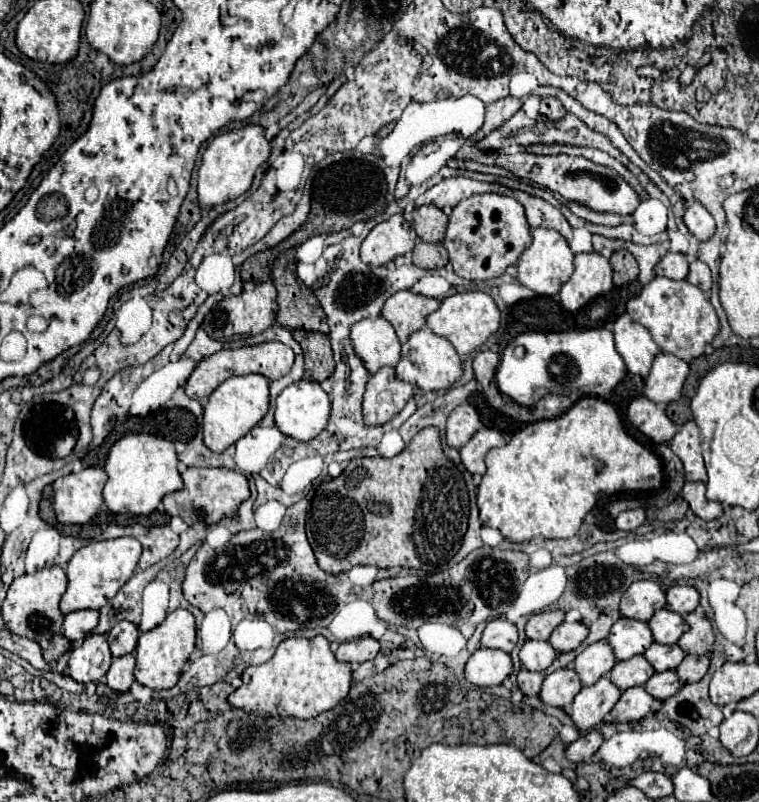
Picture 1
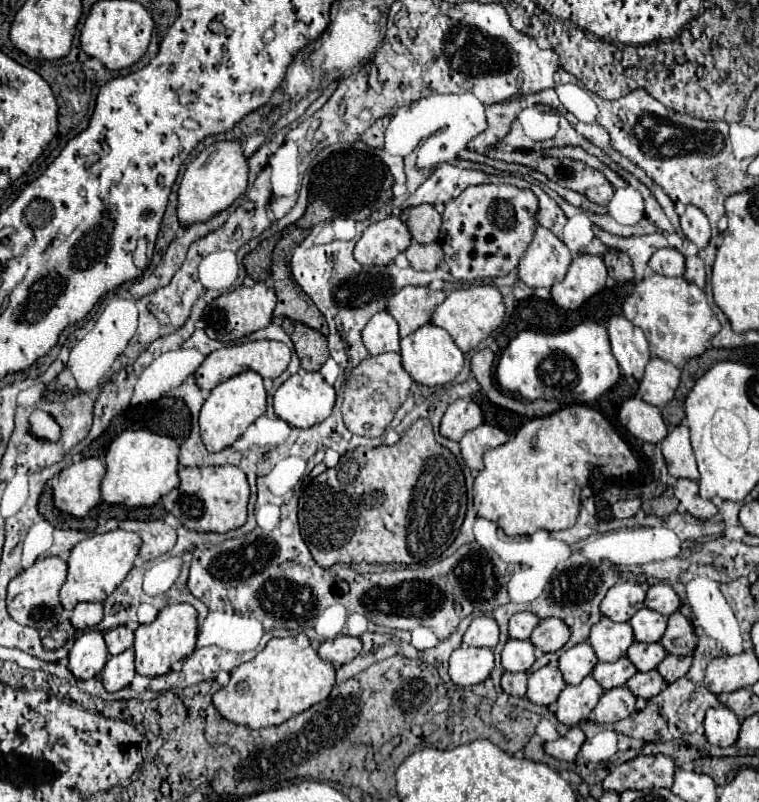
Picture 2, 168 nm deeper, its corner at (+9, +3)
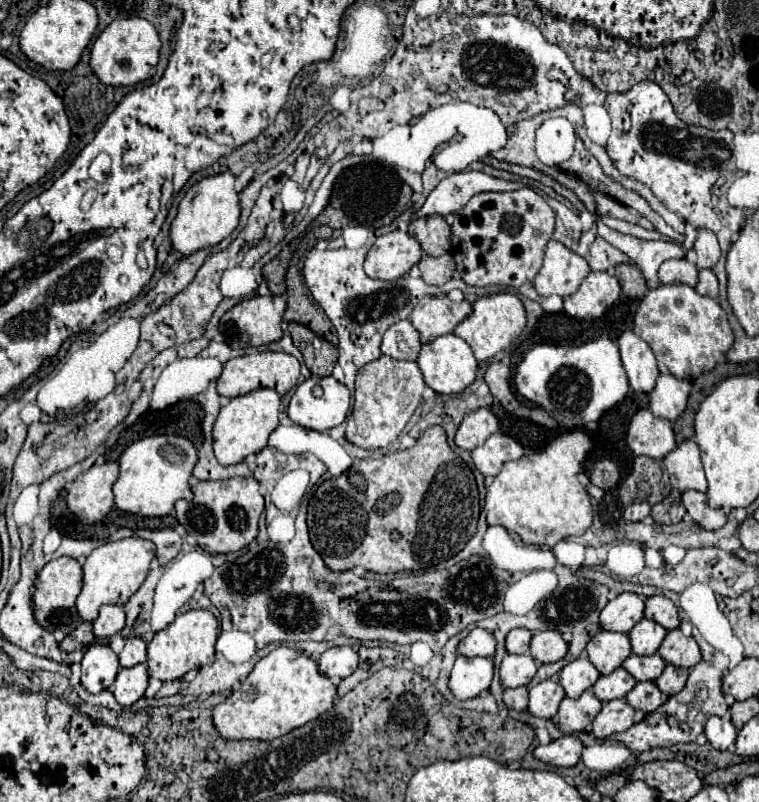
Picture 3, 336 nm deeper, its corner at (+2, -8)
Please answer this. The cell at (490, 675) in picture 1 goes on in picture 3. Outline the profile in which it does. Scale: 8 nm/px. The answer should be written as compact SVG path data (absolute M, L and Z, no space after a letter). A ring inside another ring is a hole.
M458 655L452 675L450 675L450 691L456 699L472 699L486 691L494 677L494 663L486 657L462 657Z

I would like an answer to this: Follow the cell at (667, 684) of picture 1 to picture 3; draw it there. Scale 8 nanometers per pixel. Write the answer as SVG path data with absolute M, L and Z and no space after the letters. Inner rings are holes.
M644 681L644 683L638 683L628 695L626 695L626 701L634 707L634 709L640 709L644 713L652 713L656 711L664 699L662 699L662 693L658 689L658 685L654 681Z

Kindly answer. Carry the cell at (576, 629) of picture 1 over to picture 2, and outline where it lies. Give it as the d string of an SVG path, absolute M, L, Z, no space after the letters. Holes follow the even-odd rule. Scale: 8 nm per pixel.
M545 618L533 630L531 642L533 642L533 646L541 648L543 652L557 652L565 646L569 636L571 636L571 630L563 624L563 620Z

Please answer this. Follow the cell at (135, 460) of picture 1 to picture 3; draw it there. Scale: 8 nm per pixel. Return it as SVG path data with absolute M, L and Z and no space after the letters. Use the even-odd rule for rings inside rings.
M154 435L134 441L120 455L120 477L114 483L114 501L116 507L142 515L142 517L164 517L174 509L178 499L192 499L190 491L190 475L196 465L196 449L194 445L176 435Z

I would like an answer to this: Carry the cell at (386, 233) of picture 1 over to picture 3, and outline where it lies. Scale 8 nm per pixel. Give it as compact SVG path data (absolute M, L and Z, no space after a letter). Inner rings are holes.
M396 229L374 241L366 255L364 271L372 279L398 279L420 261L420 255L420 243Z

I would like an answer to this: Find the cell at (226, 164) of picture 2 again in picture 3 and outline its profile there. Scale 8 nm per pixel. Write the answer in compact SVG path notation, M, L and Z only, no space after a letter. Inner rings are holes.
M224 171L214 177L206 177L206 179L198 181L196 185L192 185L186 191L186 195L182 197L182 201L178 205L178 215L170 227L172 247L178 253L190 255L198 249L212 247L236 229L236 225L240 221L240 195L234 191L234 183L236 183L234 173Z

